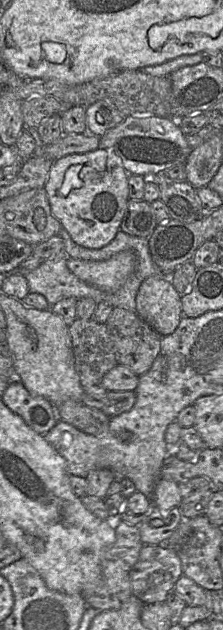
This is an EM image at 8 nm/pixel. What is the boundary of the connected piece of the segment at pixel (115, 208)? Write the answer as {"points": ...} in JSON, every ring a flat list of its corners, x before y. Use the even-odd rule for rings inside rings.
{"points":[[112,148,66,155,54,161,44,186,51,213,78,245,100,249,120,230,128,204,128,173]]}

